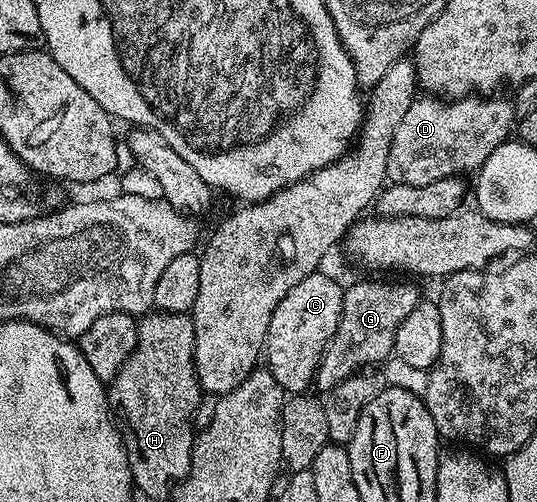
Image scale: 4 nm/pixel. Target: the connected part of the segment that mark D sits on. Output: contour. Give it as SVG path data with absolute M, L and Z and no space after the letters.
M440 97L414 99L403 121L399 121L395 137L391 137L391 149L387 153L388 182L431 185L431 181L443 181L452 175L464 176L464 171L480 171L487 157L510 138L509 130L515 127L512 102L508 98L493 98L497 97L466 97L452 101Z

